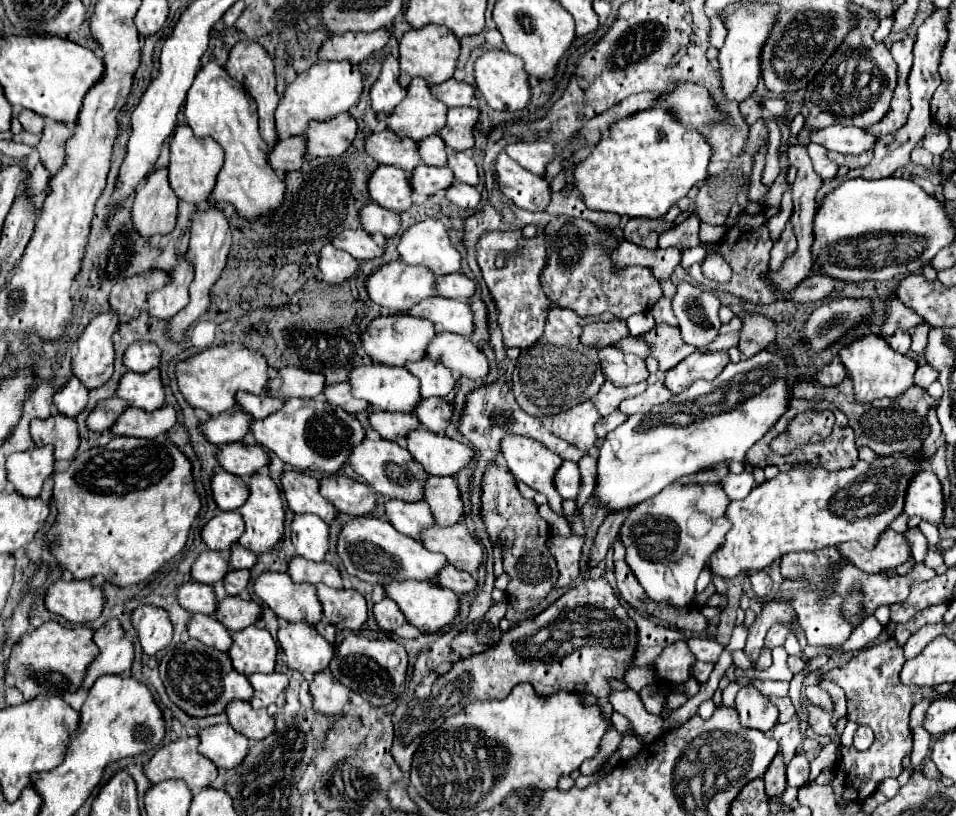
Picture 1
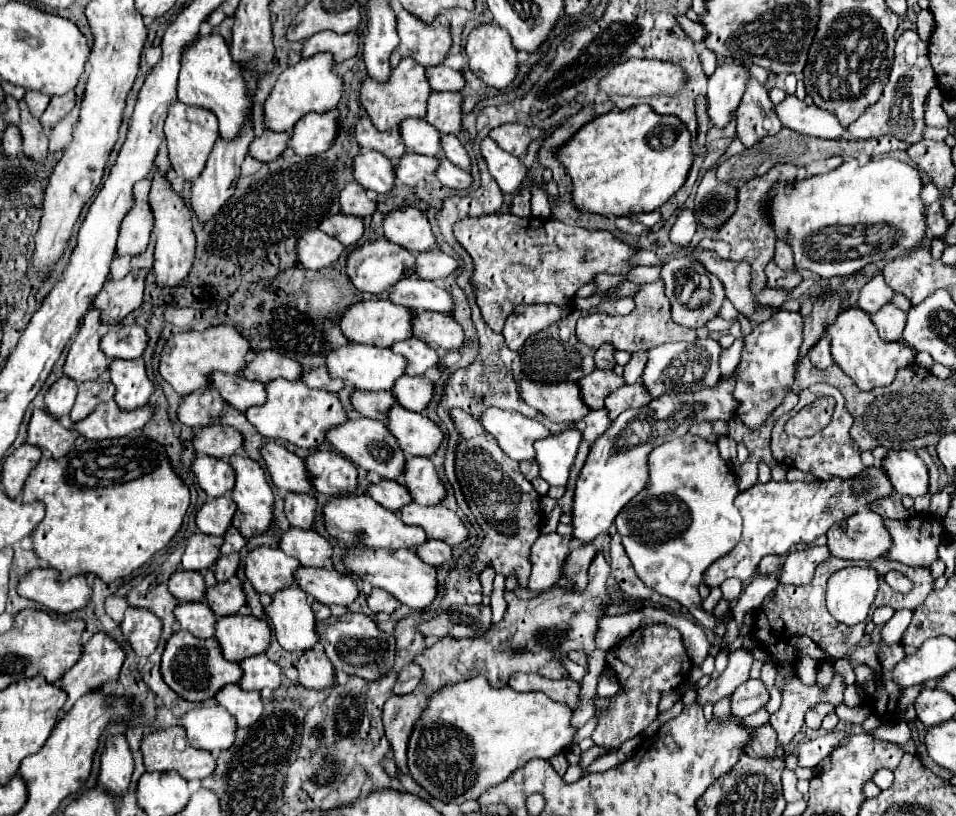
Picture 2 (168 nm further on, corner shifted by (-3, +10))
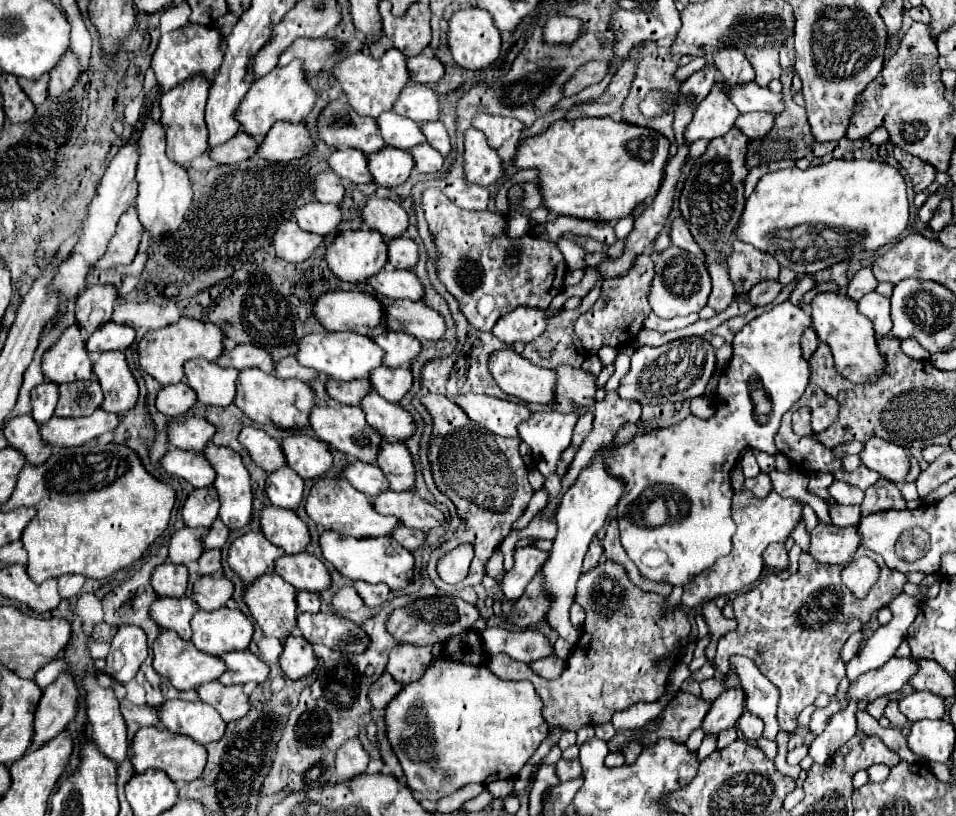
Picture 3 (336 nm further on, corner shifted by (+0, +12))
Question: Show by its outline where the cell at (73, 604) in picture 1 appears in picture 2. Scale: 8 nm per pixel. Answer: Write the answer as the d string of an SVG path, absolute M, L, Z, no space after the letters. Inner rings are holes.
M35 568L17 582L17 594L45 604L57 614L69 614L83 608L91 596L85 576L73 576L67 582L57 582L57 576L59 572L53 568Z

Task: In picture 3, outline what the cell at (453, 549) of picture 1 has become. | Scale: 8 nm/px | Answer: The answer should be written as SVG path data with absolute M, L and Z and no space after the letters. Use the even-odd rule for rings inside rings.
M384 492L374 500L378 512L386 516L396 516L404 526L430 530L444 524L444 514L430 504L428 500L420 498L416 492Z

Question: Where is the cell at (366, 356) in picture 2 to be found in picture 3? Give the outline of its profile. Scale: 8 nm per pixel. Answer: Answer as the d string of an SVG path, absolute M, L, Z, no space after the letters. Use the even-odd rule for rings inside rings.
M320 332L310 334L308 338L304 338L304 342L300 342L296 360L306 368L314 368L326 376L332 376L334 380L368 380L372 370L382 366L384 350L372 338L360 336L356 332Z

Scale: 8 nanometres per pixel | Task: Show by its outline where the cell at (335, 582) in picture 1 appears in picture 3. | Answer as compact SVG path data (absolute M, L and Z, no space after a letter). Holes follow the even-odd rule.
M266 506L262 510L262 532L274 546L284 548L286 554L300 554L312 542L308 526L296 512L280 510L276 506Z

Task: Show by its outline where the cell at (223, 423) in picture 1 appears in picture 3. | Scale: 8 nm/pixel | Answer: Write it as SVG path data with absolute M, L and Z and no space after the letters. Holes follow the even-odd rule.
M180 382L176 386L166 386L158 392L158 398L156 398L156 408L166 414L168 418L180 418L184 414L190 414L192 406L198 402L196 398L196 392L186 384L186 382Z

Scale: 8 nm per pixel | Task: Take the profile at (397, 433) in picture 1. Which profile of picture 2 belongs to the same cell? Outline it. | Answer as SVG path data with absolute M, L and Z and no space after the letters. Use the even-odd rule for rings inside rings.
M353 390L351 404L361 416L375 418L375 420L387 420L387 410L395 404L395 396L391 392Z

